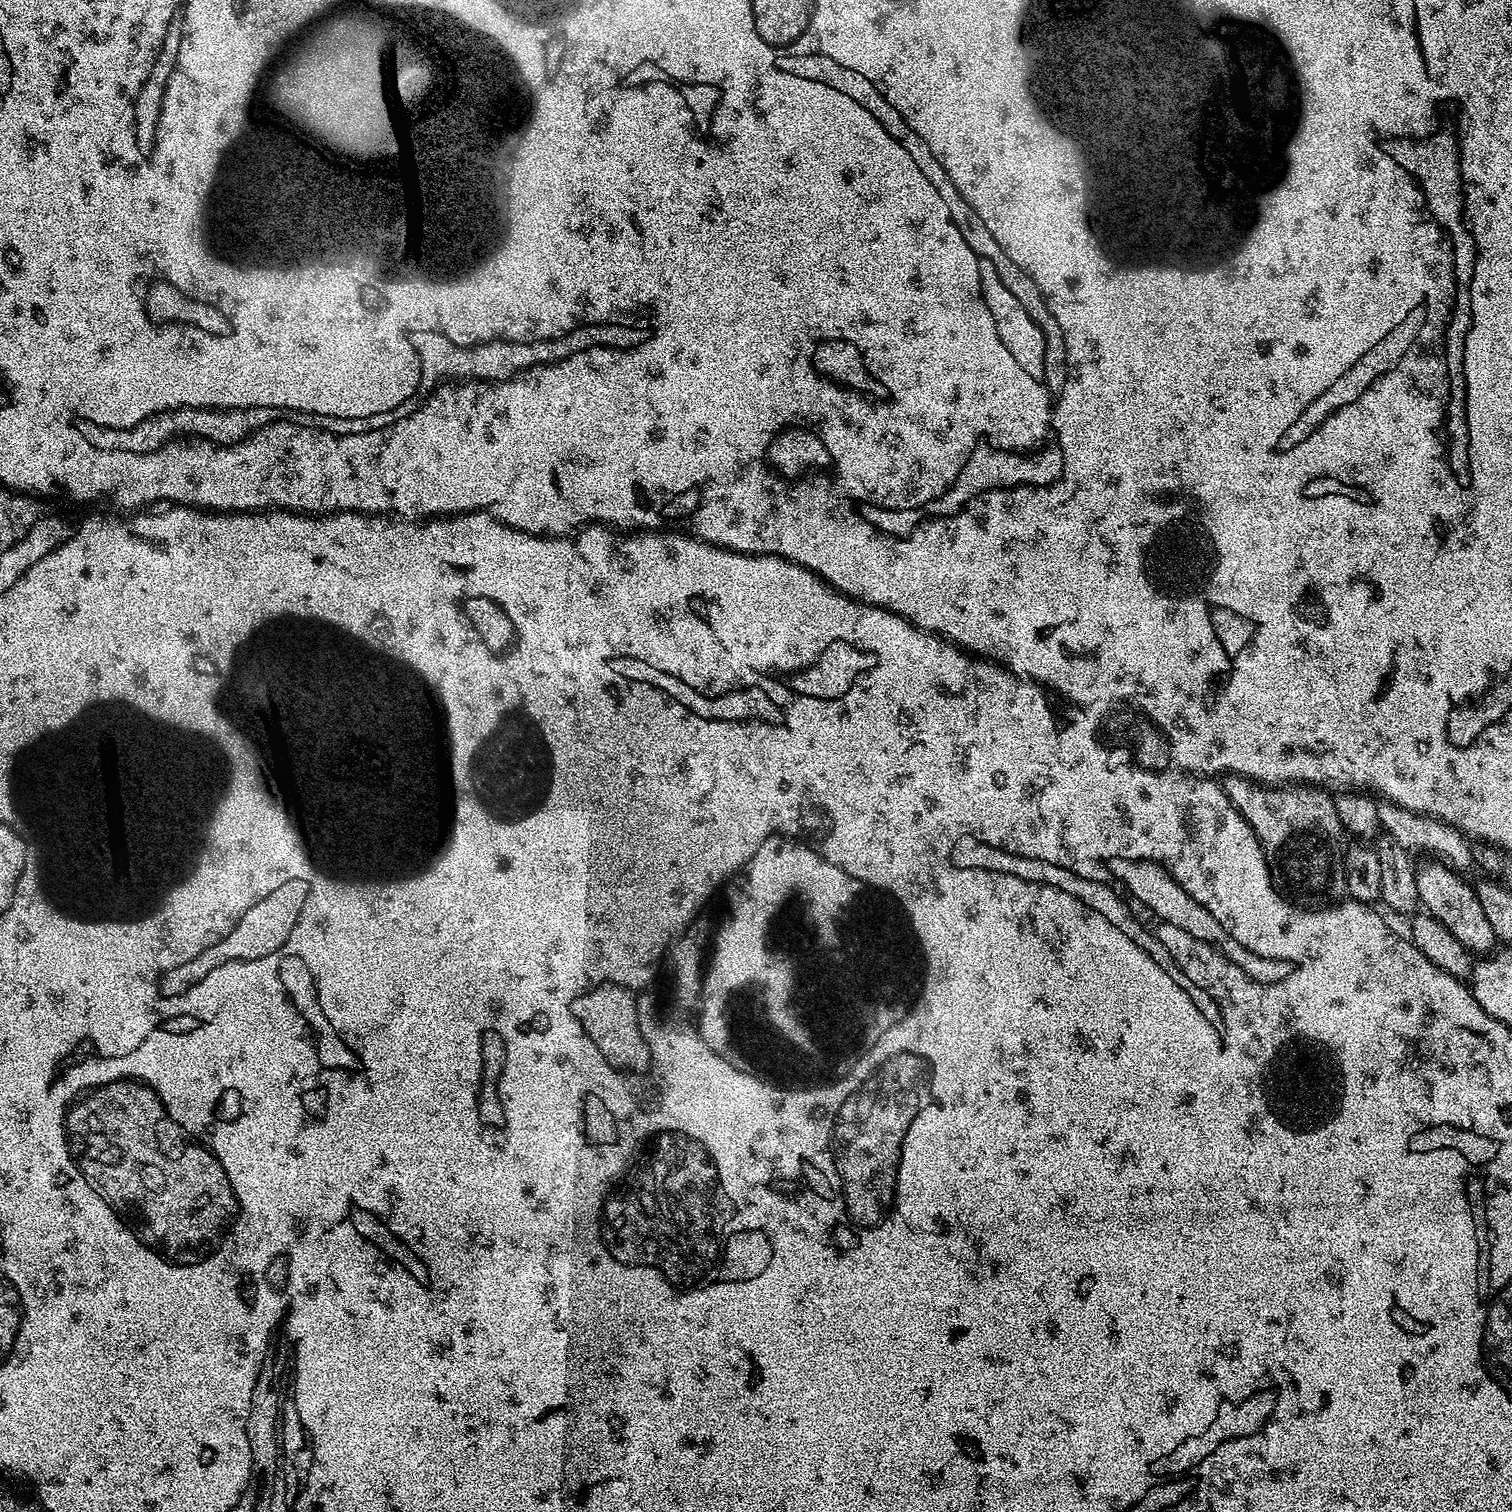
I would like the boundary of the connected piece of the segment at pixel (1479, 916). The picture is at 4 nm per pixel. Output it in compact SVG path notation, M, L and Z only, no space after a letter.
M1425 859L1424 865L1416 868L1418 882L1418 898L1423 911L1446 926L1450 933L1461 942L1469 954L1488 954L1497 947L1498 941L1494 934L1494 926L1486 919L1478 894L1471 883L1463 880L1457 869L1435 859Z

